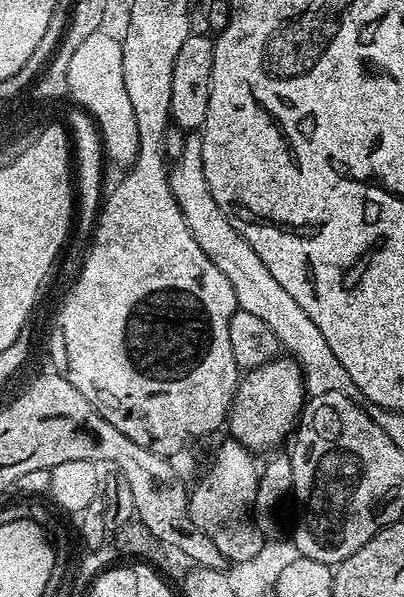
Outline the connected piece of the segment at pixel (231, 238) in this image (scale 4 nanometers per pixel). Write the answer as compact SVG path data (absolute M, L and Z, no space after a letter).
M188 134L184 138L184 149L181 150L180 157L174 160L168 174L170 190L176 196L190 234L194 234L194 242L198 242L210 262L214 262L214 266L218 266L218 270L226 274L230 286L234 286L239 311L262 318L262 322L266 322L266 326L274 330L287 355L300 365L300 371L304 374L304 391L309 397L331 392L355 397L357 390L354 382L350 382L350 374L346 374L342 362L334 358L334 350L330 350L326 338L322 338L322 330L318 330L318 326L314 326L314 322L306 318L306 310L302 310L302 306L298 306L298 302L294 302L294 298L286 294L286 289L274 279L274 274L266 270L262 258L254 254L250 242L246 242L246 238L242 238L242 234L234 230L230 217L221 210L218 202L214 202L214 194L210 194L206 170L202 166L200 136Z

